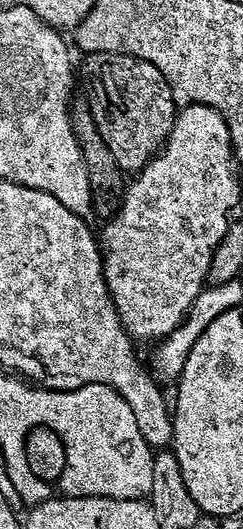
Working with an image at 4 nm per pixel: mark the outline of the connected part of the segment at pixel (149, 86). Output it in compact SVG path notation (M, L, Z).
M90 53L83 58L85 71L84 89L88 92L88 109L92 121L98 127L110 155L114 155L117 170L134 175L152 162L164 147L172 133L172 124L176 122L178 106L172 98L170 87L156 67L136 57L127 57L121 53Z

